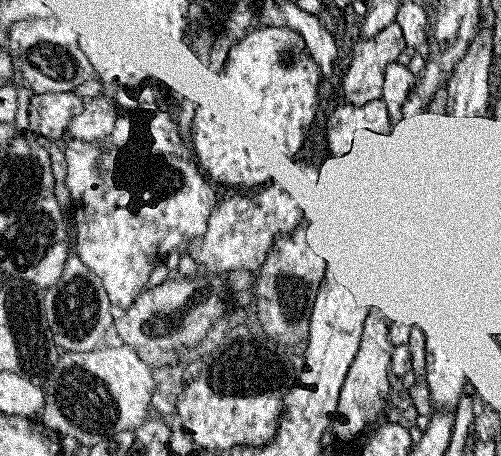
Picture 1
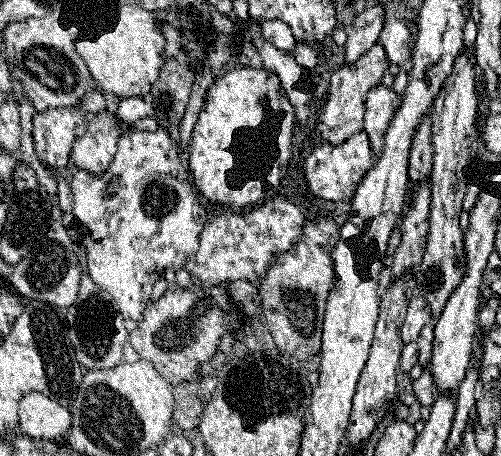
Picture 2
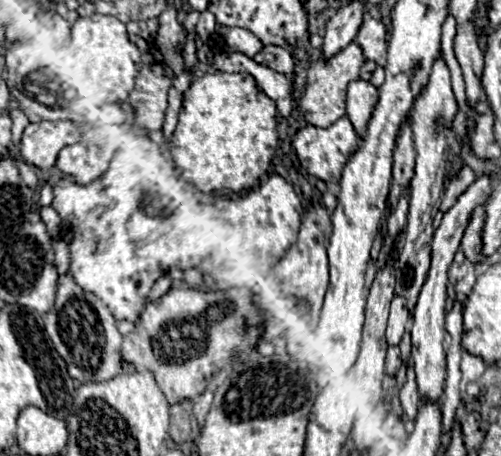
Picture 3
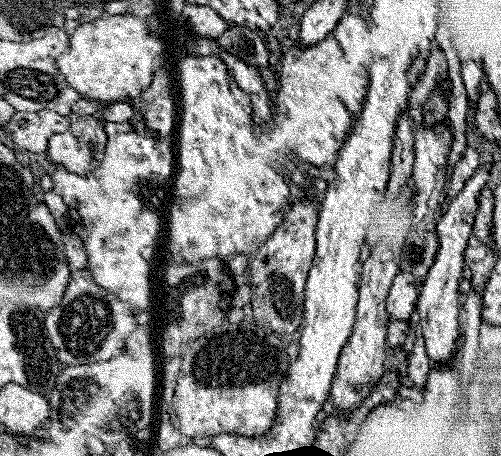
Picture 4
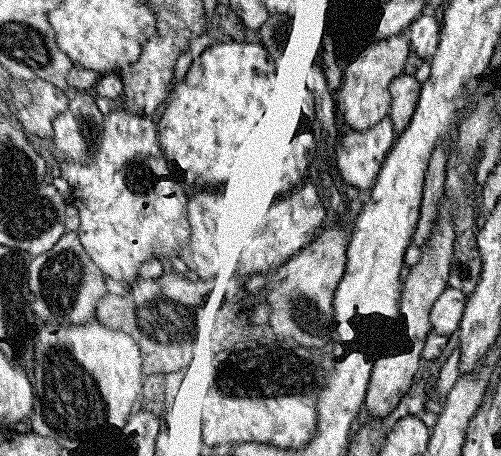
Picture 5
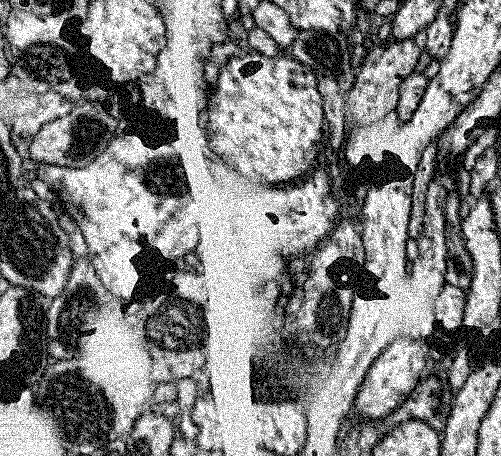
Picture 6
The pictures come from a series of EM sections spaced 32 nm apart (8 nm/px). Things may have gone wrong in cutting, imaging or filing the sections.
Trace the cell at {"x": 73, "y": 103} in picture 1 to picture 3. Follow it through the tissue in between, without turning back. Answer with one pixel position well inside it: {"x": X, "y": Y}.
{"x": 43, "y": 141}

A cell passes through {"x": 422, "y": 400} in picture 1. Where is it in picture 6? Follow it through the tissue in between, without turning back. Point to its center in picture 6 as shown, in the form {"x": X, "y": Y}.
{"x": 460, "y": 371}

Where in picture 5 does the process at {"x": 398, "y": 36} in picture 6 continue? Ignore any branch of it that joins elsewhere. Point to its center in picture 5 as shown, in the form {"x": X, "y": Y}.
{"x": 401, "y": 9}

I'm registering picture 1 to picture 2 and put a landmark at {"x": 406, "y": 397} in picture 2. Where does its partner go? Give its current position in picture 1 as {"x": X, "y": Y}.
{"x": 401, "y": 400}

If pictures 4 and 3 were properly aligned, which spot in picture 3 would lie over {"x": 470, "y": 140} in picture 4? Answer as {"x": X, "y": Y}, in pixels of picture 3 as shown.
{"x": 470, "y": 158}

